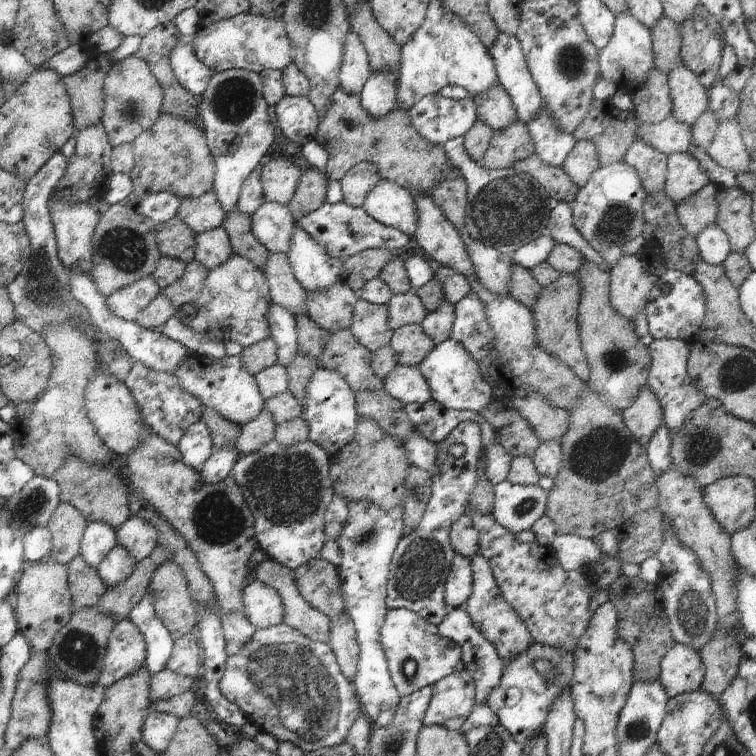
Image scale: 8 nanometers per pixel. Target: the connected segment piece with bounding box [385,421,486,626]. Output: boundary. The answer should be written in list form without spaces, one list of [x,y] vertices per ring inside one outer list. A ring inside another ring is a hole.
[[[470,421],[461,422],[436,448],[436,472],[431,474],[432,494],[419,525],[414,530],[407,531],[396,545],[387,576],[385,603],[388,610],[408,609],[419,614],[426,622],[439,626],[452,609],[444,598],[445,584],[455,555],[449,530],[454,521],[466,514],[465,506],[478,480],[480,454],[486,449],[481,439],[480,427]],[[454,445],[462,446],[464,452],[461,457],[455,457],[451,453],[449,448]]]

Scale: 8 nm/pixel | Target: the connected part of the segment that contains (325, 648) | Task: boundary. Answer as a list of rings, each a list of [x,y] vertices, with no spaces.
[[[284,622],[265,629],[257,629],[236,654],[227,657],[225,673],[219,687],[230,702],[243,710],[250,723],[272,734],[279,742],[288,741],[295,744],[303,750],[303,753],[344,743],[350,727],[362,712],[354,685],[340,670],[329,643],[313,641]]]

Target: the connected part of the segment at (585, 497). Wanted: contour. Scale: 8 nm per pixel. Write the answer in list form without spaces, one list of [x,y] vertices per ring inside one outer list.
[[[585,388],[579,396],[579,405],[569,413],[569,425],[561,443],[563,466],[549,490],[547,498],[548,515],[555,522],[557,534],[575,534],[591,539],[602,531],[623,525],[636,513],[657,508],[657,478],[651,469],[646,448],[630,432],[623,419],[623,411],[606,406],[599,394]]]

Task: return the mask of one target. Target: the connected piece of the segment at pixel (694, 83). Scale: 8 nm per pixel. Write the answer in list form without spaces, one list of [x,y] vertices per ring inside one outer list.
[[[684,64],[673,68],[667,78],[673,104],[671,115],[680,123],[692,127],[708,108],[707,89]]]

